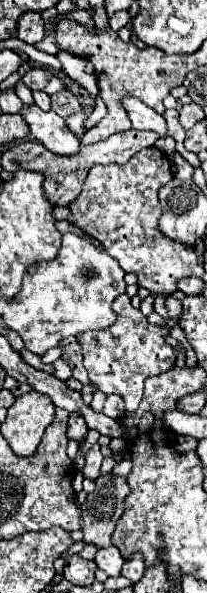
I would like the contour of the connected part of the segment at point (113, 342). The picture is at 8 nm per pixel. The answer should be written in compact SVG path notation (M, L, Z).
M123 293L113 301L113 309L117 313L117 321L103 331L89 331L79 335L79 343L83 347L83 365L89 371L89 379L97 385L99 391L111 395L117 393L125 399L127 413L133 413L143 397L143 383L149 375L159 375L175 365L173 347L165 343L165 335L177 323L177 319L169 319L165 327L151 325L147 317L131 307L129 297Z

